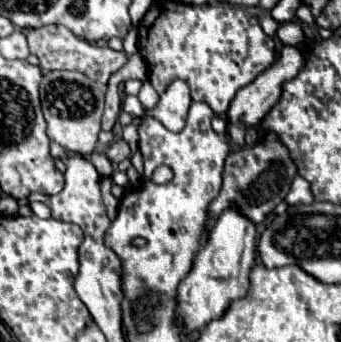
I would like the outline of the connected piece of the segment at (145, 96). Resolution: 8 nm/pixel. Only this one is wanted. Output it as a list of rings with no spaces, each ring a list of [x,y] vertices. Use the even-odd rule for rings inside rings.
[[[145,82],[139,92],[139,100],[141,100],[143,108],[153,108],[159,102],[159,94],[153,90],[153,86],[149,82]]]

